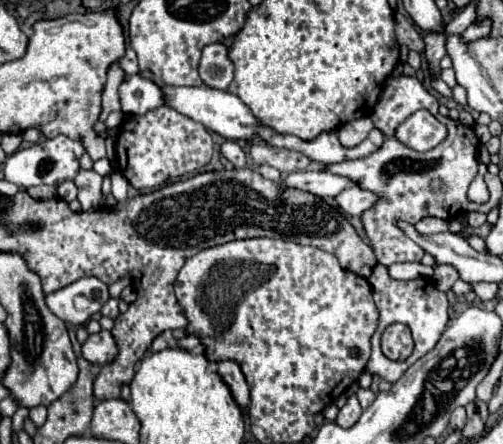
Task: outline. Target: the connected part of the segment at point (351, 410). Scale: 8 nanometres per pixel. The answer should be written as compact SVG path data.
M350 395L348 401L346 401L346 405L338 411L336 423L338 423L340 427L352 427L352 425L358 421L360 413L362 413L362 407L360 407L356 395Z

